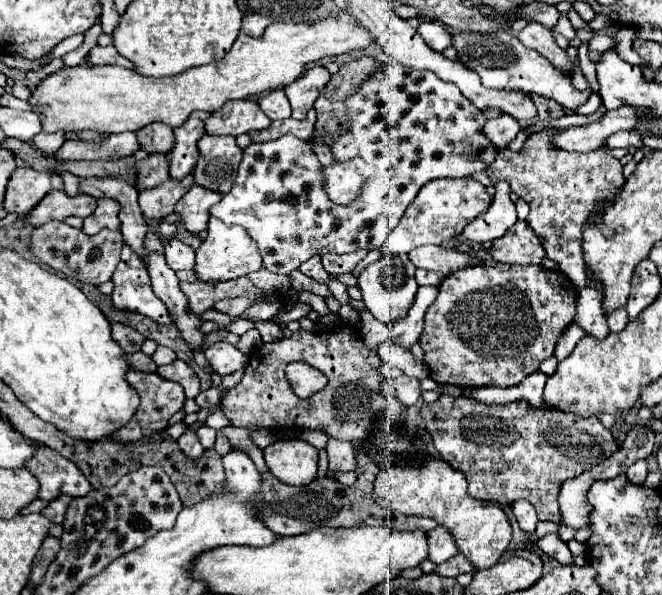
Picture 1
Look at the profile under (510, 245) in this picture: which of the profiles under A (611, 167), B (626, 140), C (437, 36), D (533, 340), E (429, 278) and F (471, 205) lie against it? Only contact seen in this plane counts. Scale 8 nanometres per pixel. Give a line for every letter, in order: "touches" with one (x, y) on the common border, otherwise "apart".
A: touches (537, 237)
B: apart
C: apart
D: touches (518, 265)
E: apart
F: apart

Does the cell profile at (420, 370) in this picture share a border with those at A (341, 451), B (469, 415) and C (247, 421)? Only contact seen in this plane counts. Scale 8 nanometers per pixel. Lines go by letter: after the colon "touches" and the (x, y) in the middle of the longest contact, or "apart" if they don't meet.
A: apart
B: apart
C: touches (380, 357)

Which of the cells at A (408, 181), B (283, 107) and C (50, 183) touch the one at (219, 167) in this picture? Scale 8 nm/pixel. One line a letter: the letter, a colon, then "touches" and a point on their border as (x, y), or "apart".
A: touches (236, 173)
B: apart
C: apart

